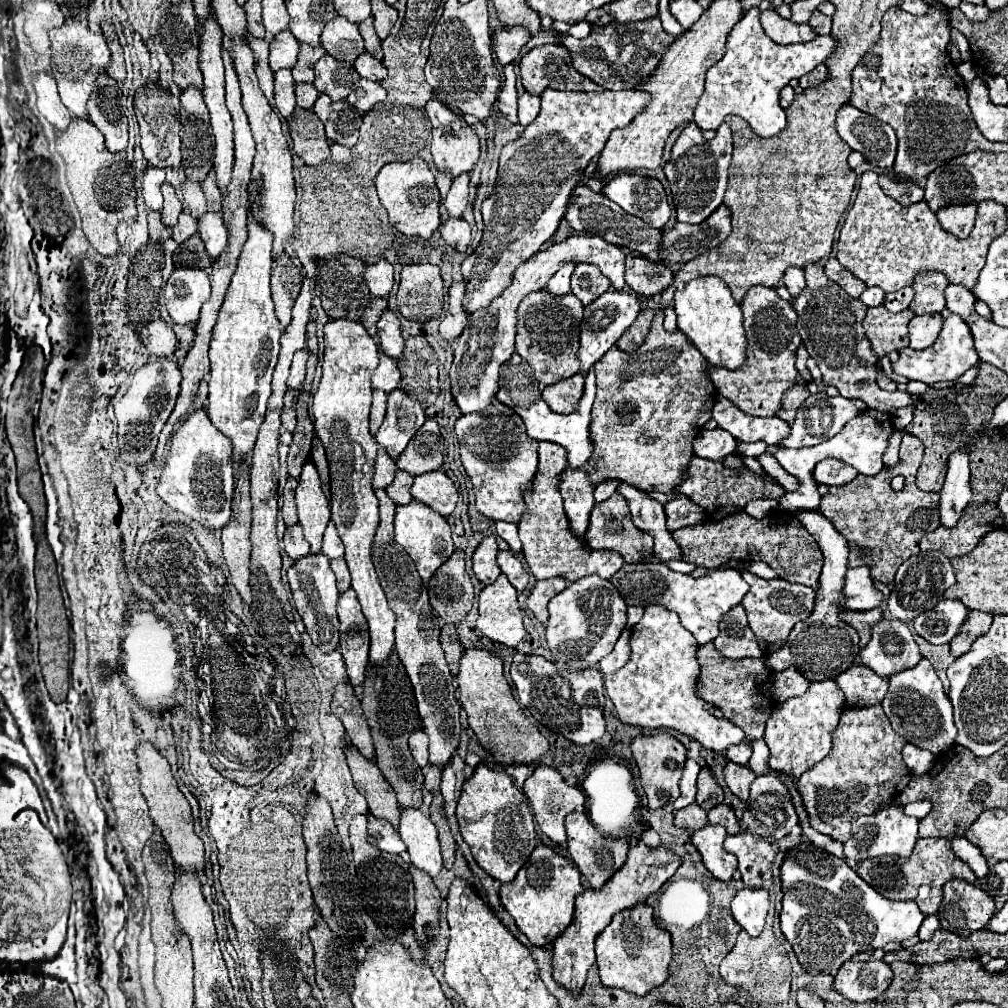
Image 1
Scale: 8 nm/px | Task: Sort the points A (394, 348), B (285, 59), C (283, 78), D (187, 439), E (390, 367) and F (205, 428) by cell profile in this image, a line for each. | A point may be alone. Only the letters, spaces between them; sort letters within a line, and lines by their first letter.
A
B
C
D F
E

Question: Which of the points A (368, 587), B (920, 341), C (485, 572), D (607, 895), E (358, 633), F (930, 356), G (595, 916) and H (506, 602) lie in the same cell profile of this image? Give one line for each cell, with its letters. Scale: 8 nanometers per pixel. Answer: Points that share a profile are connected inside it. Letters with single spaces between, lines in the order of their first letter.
A
B
C
D G
E
F
H

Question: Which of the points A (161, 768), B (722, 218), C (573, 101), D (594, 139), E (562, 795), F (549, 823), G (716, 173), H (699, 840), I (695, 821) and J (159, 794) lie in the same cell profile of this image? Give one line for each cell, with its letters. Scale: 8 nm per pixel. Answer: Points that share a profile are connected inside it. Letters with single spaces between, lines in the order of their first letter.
A J
B
C D
E F
G
H
I

